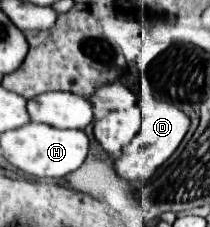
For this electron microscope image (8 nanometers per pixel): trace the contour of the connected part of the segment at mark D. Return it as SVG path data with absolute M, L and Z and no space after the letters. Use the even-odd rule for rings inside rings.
M152 101L142 105L142 129L140 133L122 149L122 155L114 161L116 173L126 181L146 181L152 173L176 151L184 135L188 133L190 119L174 105L164 101Z

